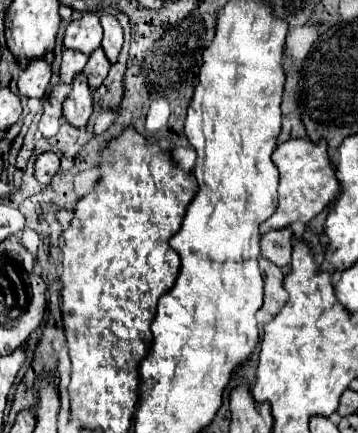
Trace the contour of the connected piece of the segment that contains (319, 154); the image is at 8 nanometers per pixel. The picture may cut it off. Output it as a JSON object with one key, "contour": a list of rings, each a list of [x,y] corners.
{"contour":[[[308,138],[288,140],[276,148],[272,160],[280,170],[280,186],[278,186],[280,198],[278,198],[276,214],[260,226],[260,234],[266,234],[276,228],[286,228],[294,222],[302,222],[302,224],[310,222],[342,192],[340,180],[336,178],[336,166],[328,156],[328,146],[324,140],[318,142],[312,142]]]}

